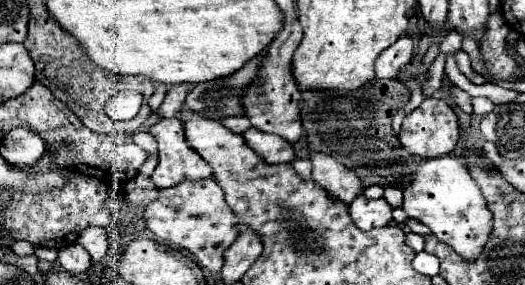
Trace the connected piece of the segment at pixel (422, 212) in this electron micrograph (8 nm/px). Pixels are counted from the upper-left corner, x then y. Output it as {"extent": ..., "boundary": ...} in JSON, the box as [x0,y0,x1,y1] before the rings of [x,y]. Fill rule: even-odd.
{"extent":[402,156,494,262],"boundary":[[[454,156],[422,160],[414,174],[414,182],[404,190],[402,208],[410,218],[426,224],[440,242],[448,244],[468,262],[478,258],[480,250],[490,238],[490,230],[494,228],[484,194],[470,178],[470,172],[462,160]]]}

